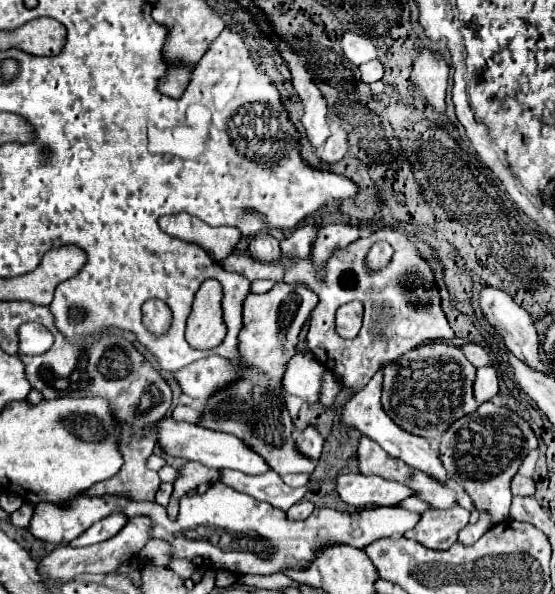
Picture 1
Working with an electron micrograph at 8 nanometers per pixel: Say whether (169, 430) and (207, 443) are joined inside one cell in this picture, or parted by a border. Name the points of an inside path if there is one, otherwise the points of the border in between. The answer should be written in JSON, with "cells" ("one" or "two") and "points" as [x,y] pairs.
{"cells":"one","points":[[187,435]]}

